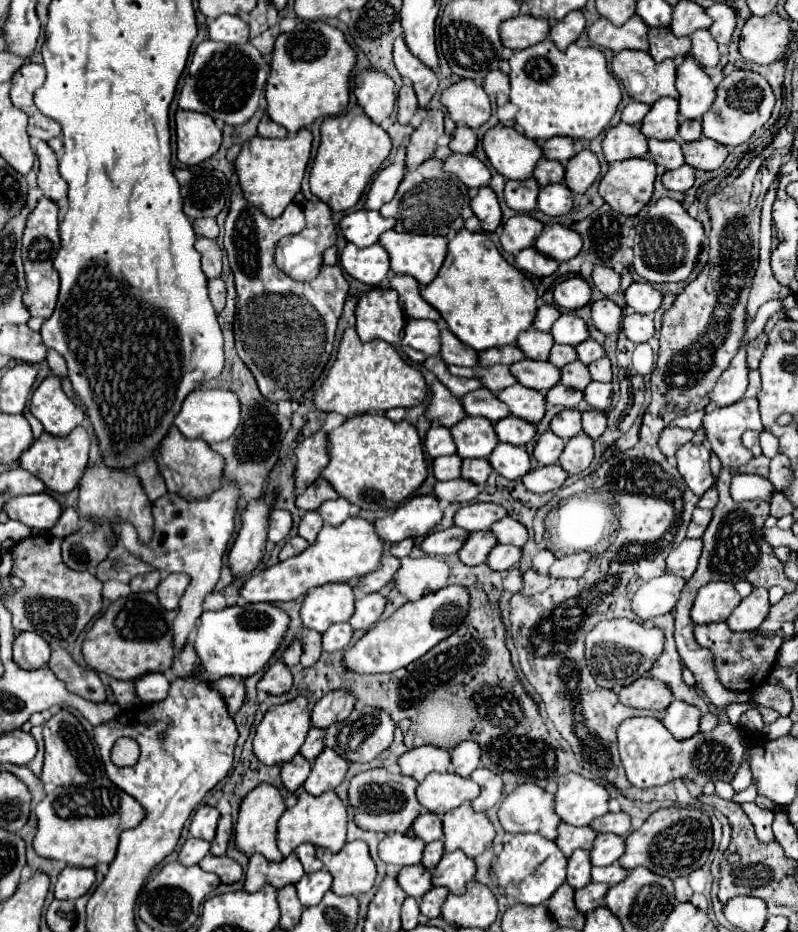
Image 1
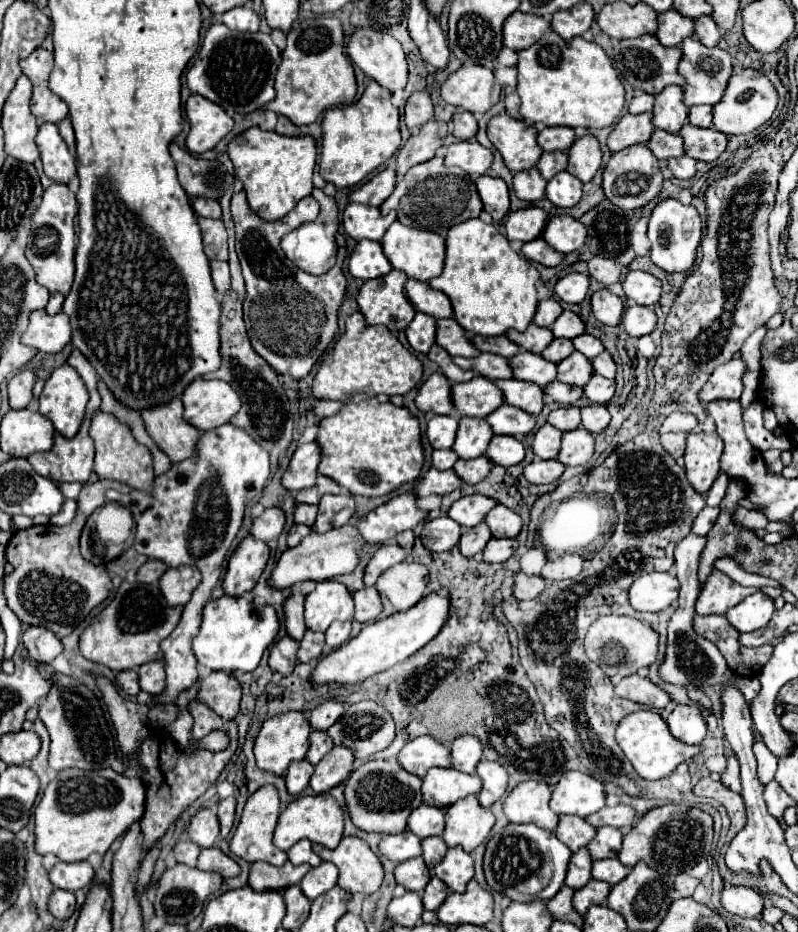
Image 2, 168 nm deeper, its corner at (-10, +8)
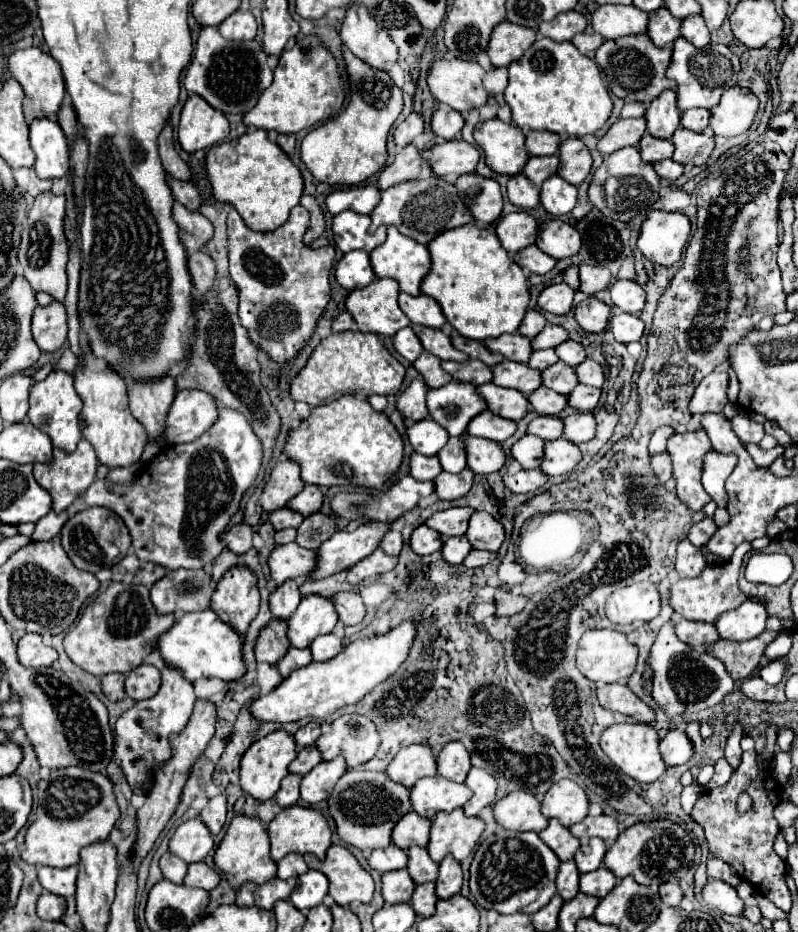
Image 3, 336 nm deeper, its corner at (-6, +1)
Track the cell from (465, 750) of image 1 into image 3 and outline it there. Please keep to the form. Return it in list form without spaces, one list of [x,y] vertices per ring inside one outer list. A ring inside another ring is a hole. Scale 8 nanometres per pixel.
[[[450,742],[438,752],[436,764],[438,764],[440,776],[452,782],[464,782],[470,770],[470,754],[460,742]]]

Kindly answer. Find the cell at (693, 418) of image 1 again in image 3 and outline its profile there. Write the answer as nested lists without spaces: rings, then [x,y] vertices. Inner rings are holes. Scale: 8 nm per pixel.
[[[658,428],[658,430],[654,432],[654,436],[650,438],[648,454],[650,454],[650,456],[654,456],[654,454],[664,452],[664,450],[666,450],[666,440],[670,438],[670,434],[672,434],[672,432],[674,432],[672,428]]]

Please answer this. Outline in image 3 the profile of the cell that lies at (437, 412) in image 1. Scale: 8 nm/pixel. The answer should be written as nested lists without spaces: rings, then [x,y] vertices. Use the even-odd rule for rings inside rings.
[[[416,378],[398,396],[396,410],[402,414],[404,420],[418,422],[418,420],[422,420],[422,418],[428,416],[428,412],[426,412],[426,392],[428,392],[428,388]]]

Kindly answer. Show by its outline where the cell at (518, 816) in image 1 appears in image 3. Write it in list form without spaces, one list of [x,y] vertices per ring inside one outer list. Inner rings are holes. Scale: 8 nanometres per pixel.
[[[510,792],[504,798],[496,800],[492,806],[494,820],[506,828],[516,832],[542,832],[548,824],[548,820],[540,812],[540,802],[530,792]]]

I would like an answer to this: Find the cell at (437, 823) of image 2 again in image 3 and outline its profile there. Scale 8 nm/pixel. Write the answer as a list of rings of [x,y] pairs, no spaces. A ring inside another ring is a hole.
[[[408,812],[406,816],[402,816],[394,830],[392,830],[392,844],[398,848],[408,848],[412,844],[416,846],[426,846],[428,844],[428,836],[430,836],[430,820],[418,816],[416,812]]]

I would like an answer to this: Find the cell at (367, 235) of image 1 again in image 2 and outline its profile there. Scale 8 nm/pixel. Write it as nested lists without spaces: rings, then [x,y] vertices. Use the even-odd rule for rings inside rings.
[[[348,203],[344,209],[344,231],[352,239],[372,239],[380,241],[386,233],[386,229],[396,221],[396,211],[390,211],[388,215],[382,215],[378,207],[360,205],[360,203]]]

